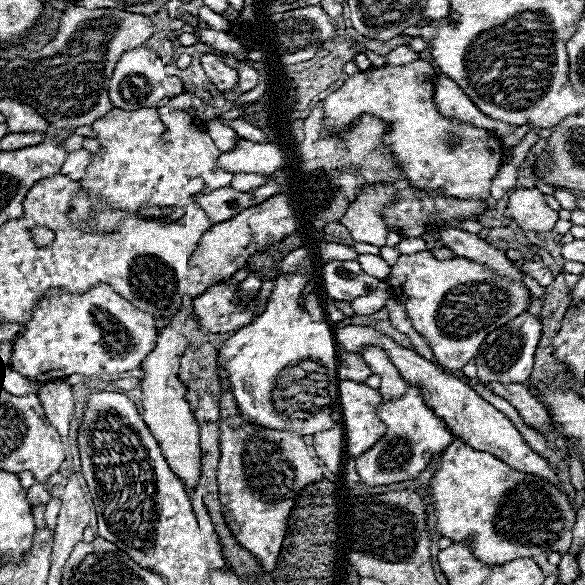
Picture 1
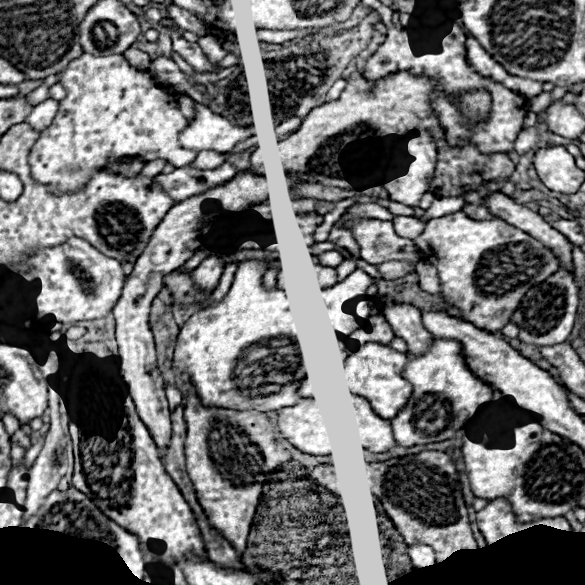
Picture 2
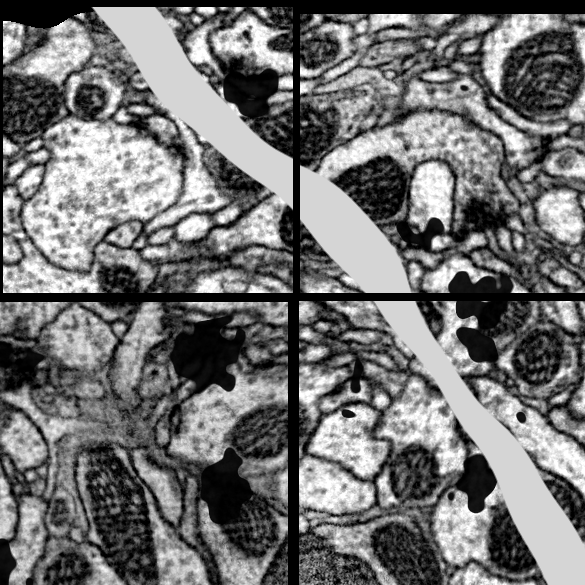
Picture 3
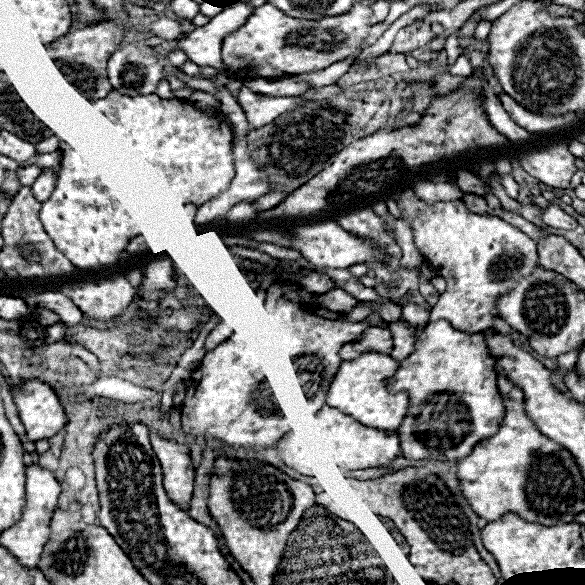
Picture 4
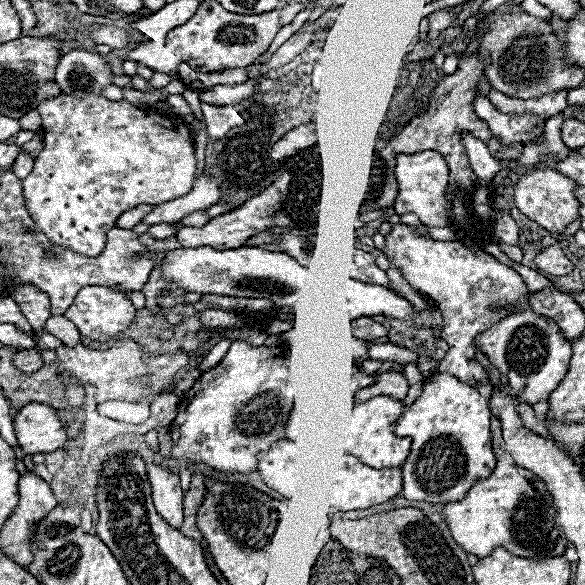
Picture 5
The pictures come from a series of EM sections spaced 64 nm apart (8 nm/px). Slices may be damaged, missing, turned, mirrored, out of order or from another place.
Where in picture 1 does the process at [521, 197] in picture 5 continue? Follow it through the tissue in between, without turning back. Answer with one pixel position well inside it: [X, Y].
[528, 207]

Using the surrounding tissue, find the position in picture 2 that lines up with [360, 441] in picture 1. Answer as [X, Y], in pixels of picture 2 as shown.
[394, 405]

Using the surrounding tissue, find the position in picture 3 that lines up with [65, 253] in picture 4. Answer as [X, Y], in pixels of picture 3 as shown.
[41, 249]

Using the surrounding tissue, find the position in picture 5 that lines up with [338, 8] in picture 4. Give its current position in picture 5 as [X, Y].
[265, 4]

